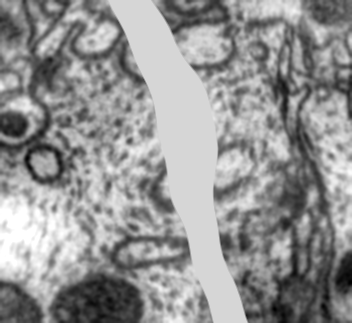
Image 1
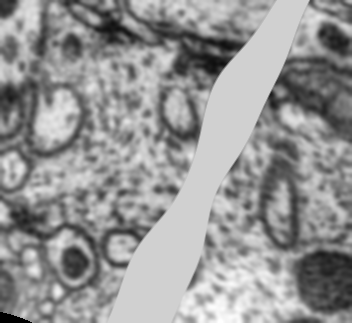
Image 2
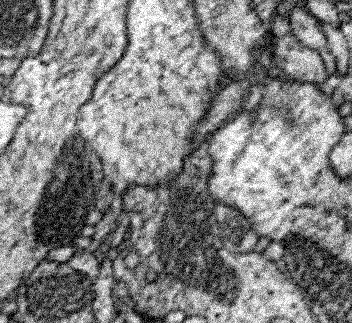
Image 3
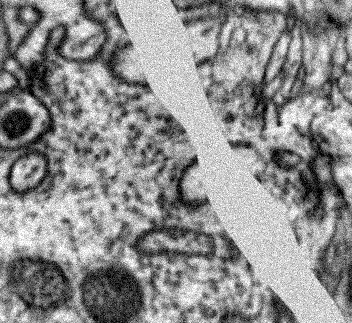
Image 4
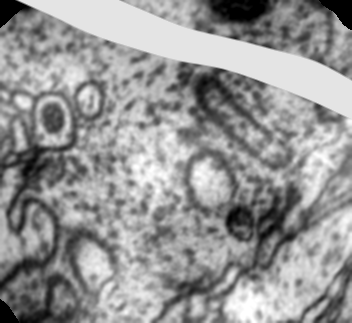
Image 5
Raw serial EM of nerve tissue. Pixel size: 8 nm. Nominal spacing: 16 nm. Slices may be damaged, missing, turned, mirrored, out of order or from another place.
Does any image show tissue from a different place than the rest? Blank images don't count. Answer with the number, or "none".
3

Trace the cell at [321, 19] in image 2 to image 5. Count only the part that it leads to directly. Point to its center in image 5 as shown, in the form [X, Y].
[298, 275]

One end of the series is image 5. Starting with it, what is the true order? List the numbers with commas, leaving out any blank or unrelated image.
5, 4, 2, 1

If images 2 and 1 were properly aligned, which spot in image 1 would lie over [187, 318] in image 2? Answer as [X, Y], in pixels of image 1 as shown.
[5, 186]

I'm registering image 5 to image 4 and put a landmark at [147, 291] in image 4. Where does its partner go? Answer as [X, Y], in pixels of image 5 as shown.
[258, 24]

